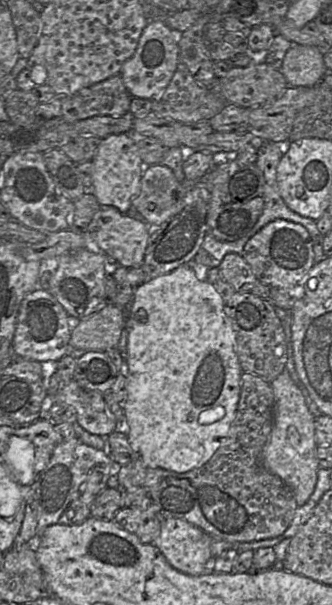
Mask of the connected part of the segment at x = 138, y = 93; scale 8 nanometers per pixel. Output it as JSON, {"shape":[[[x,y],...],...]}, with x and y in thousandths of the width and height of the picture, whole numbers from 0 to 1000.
{"shape":[[[449,35],[434,46],[407,88],[380,99],[361,122],[401,162],[473,162],[512,137],[539,106],[536,58],[494,36]]]}

